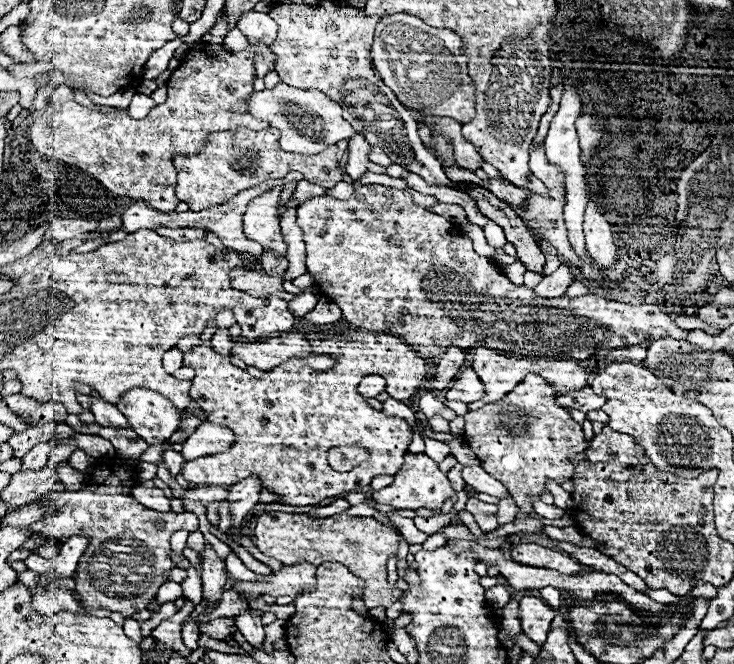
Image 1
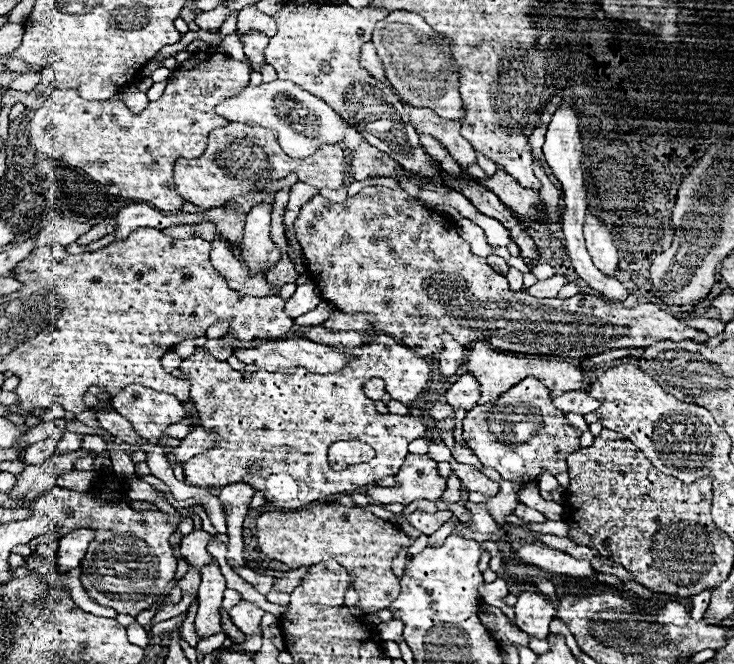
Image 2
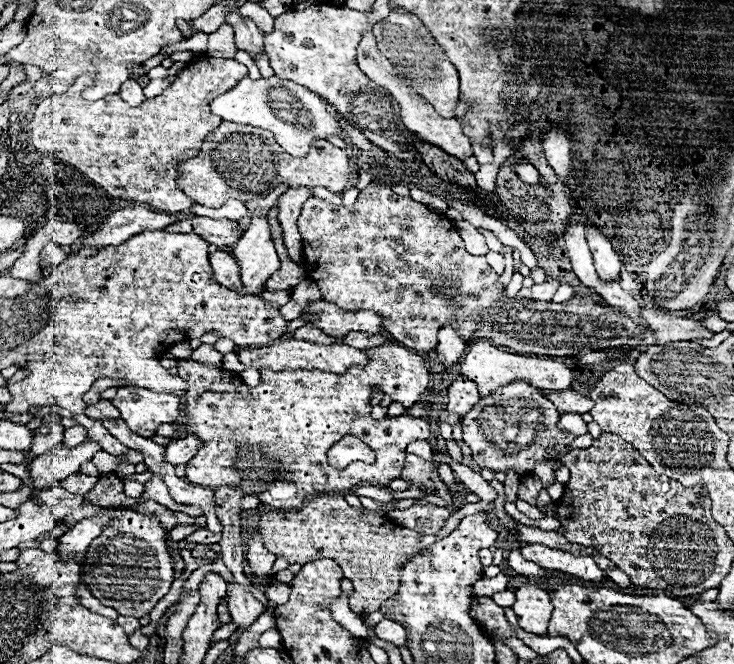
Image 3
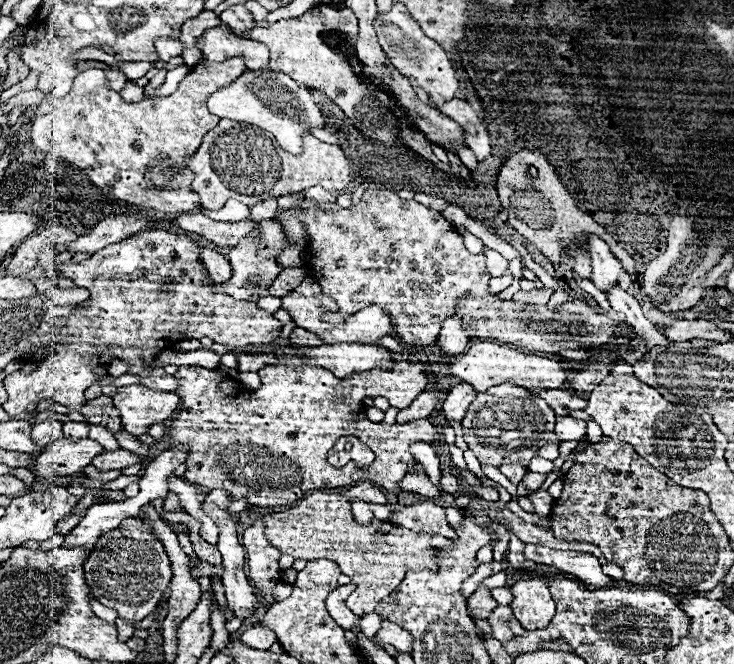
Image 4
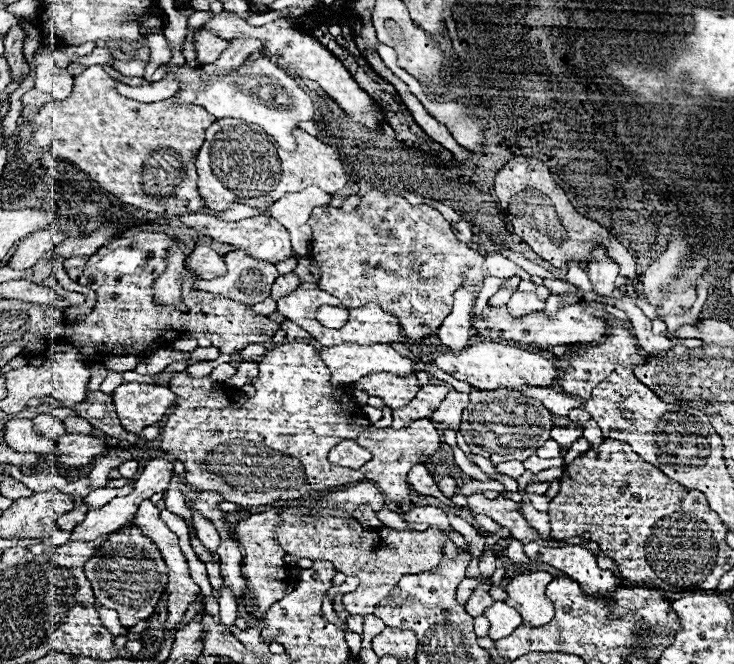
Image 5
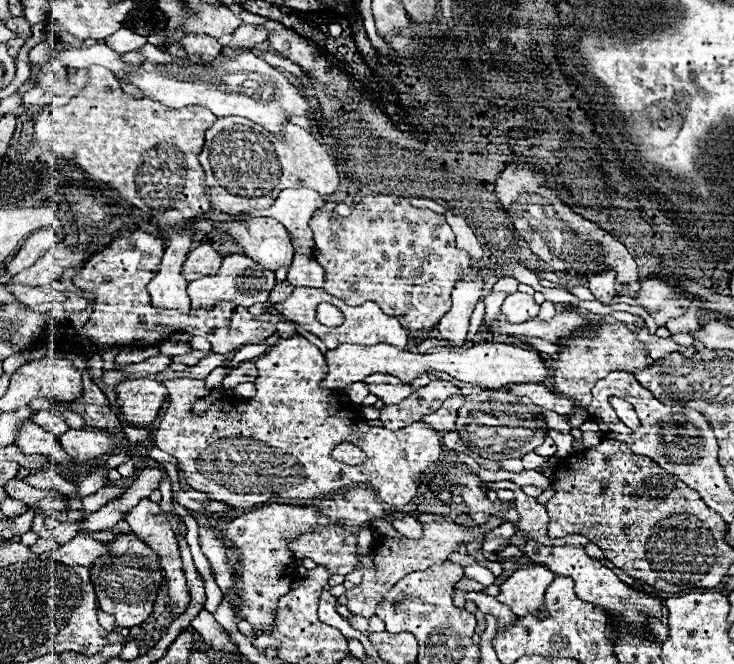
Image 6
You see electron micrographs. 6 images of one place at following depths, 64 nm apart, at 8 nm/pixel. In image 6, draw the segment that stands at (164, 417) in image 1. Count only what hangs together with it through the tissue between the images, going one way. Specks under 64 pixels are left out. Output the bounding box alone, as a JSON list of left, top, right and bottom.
[116,378,168,428]

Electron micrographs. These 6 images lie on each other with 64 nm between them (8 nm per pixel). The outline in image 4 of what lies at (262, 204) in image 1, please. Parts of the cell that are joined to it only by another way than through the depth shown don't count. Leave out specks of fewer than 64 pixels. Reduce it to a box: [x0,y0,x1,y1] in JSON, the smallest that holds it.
[214,232,280,300]

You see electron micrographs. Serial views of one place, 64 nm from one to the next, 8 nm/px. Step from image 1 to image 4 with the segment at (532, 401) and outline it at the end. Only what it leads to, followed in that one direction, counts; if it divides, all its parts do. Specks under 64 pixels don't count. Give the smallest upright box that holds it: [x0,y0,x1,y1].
[462,384,560,468]

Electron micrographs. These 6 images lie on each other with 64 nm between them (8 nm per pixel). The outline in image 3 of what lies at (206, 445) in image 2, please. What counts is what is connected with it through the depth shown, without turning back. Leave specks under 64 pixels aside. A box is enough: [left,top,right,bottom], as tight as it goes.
[166,434,202,466]

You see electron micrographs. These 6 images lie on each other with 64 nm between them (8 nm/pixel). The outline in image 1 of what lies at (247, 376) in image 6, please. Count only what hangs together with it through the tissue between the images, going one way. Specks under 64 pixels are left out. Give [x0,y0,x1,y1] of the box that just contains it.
[230,332,334,370]

